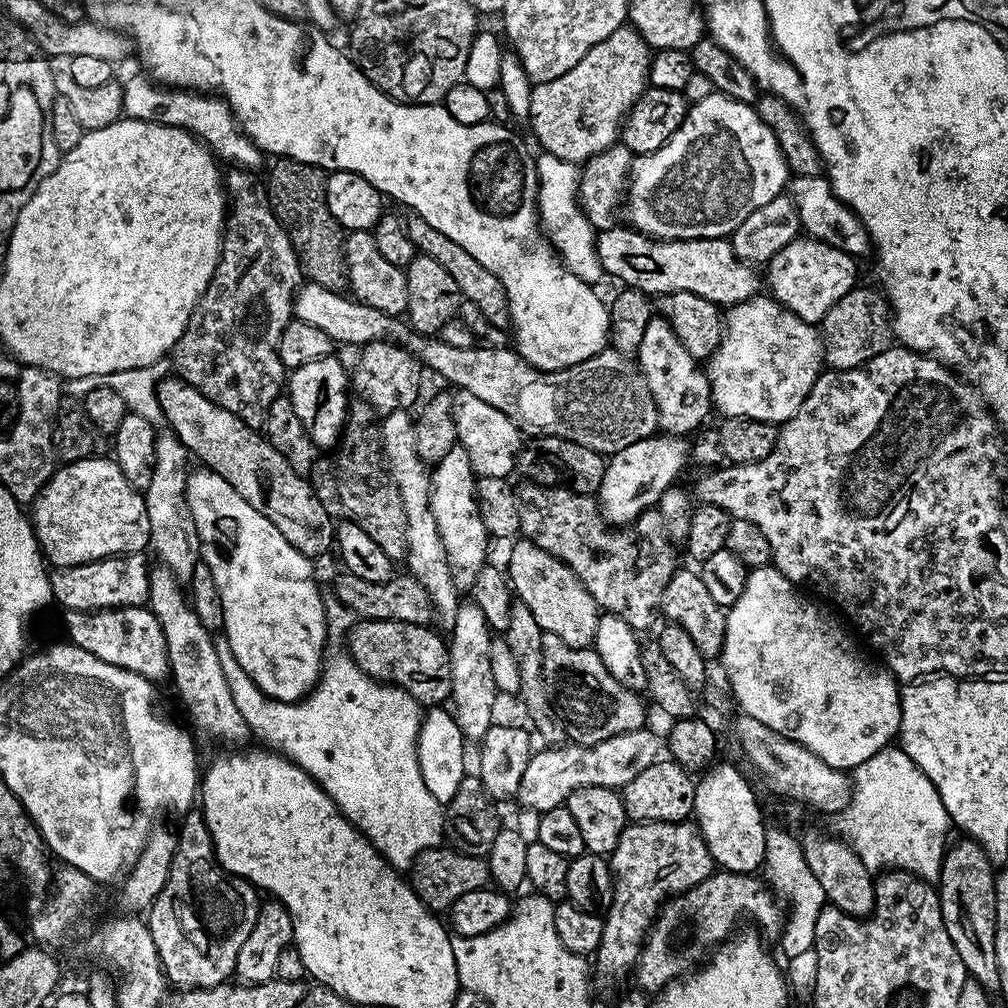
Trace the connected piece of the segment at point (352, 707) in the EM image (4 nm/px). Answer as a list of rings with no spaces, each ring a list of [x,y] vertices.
[[[217,639],[215,645],[218,662],[222,662],[222,674],[226,674],[232,697],[239,702],[238,707],[249,729],[253,733],[260,732],[261,738],[272,747],[269,749],[279,750],[307,772],[389,864],[401,866],[411,860],[413,863],[421,852],[441,843],[440,835],[443,837],[446,832],[446,812],[426,788],[419,768],[417,740],[422,721],[419,700],[399,686],[369,676],[351,659],[345,658],[336,664],[340,676],[325,675],[324,688],[317,687],[316,696],[309,695],[303,702],[289,706],[260,691],[242,670],[238,658],[234,658],[234,650],[227,639]]]

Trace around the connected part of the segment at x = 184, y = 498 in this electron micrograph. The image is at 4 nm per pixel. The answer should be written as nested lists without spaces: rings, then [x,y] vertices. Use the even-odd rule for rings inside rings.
[[[175,438],[157,439],[156,466],[150,486],[143,493],[144,504],[148,508],[150,522],[150,544],[161,556],[163,563],[176,574],[194,572],[200,554],[200,535],[196,529],[194,514],[188,505],[188,478],[190,475],[190,453],[182,441]]]

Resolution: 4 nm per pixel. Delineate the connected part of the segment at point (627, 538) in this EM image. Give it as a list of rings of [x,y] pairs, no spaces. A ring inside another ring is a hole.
[[[528,482],[525,485],[525,488],[521,487],[518,492],[520,530],[523,539],[529,540],[536,548],[546,550],[554,558],[570,566],[572,573],[584,583],[588,593],[595,598],[597,605],[605,613],[622,617],[625,622],[637,630],[650,627],[656,612],[658,616],[666,586],[678,570],[677,549],[668,542],[651,544],[648,540],[635,540],[628,530],[613,530],[600,515],[597,501],[591,495],[574,492],[568,486],[553,486],[535,482]]]

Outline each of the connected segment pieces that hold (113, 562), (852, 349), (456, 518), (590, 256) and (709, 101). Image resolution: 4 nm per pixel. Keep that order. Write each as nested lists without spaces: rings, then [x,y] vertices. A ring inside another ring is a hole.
[[[121,554],[110,556],[106,560],[92,560],[89,564],[75,564],[73,568],[57,571],[51,577],[52,596],[60,604],[65,604],[68,610],[91,613],[96,610],[111,610],[113,608],[134,608],[143,605],[148,598],[150,581],[150,564],[144,561],[140,554]]]
[[[852,288],[824,315],[824,359],[829,369],[845,372],[851,368],[863,368],[866,362],[893,347],[894,317],[888,297],[873,288]]]
[[[459,446],[452,448],[450,454],[446,454],[446,458],[442,458],[430,472],[430,505],[438,524],[442,546],[446,550],[448,566],[460,590],[471,589],[478,570],[482,570],[489,559],[490,537],[476,501],[477,479],[467,450]]]
[[[541,151],[536,161],[536,210],[540,214],[540,227],[555,255],[584,284],[599,285],[606,273],[596,253],[596,232],[586,214],[580,209],[578,185],[580,168],[554,154]]]
[[[714,90],[710,94],[710,98],[702,98],[702,102],[689,107],[682,126],[672,135],[670,142],[666,142],[661,148],[654,150],[650,154],[633,159],[632,170],[628,173],[628,183],[626,185],[627,223],[636,231],[642,233],[643,236],[653,236],[655,240],[693,240],[694,238],[719,240],[728,238],[731,237],[732,231],[739,224],[746,222],[746,218],[750,218],[750,214],[754,214],[754,210],[758,210],[758,206],[766,206],[766,202],[770,202],[775,196],[781,195],[785,191],[789,180],[790,173],[786,162],[782,158],[782,150],[778,146],[778,142],[774,142],[774,134],[770,134],[766,122],[762,122],[758,118],[755,107],[751,104],[738,102],[734,98],[724,96],[721,92]]]

